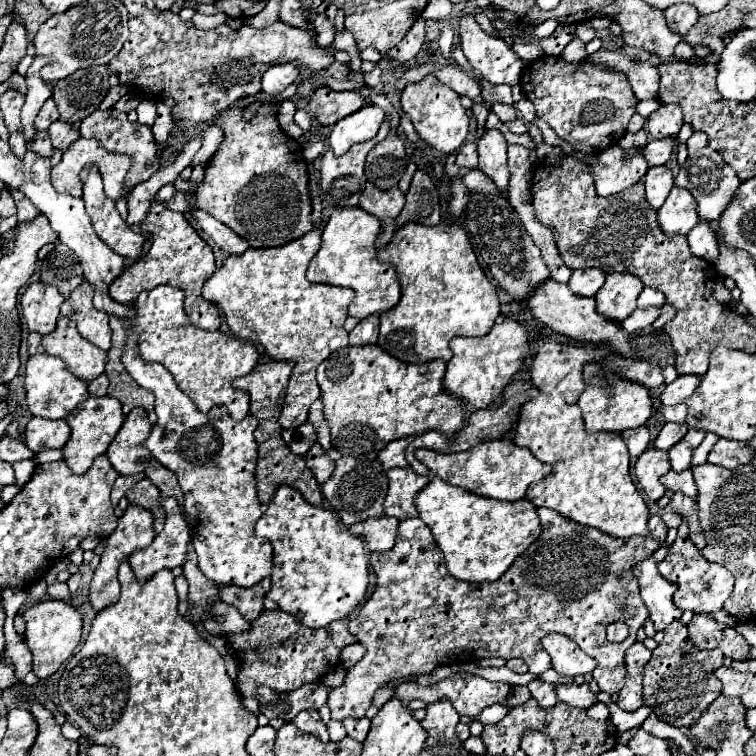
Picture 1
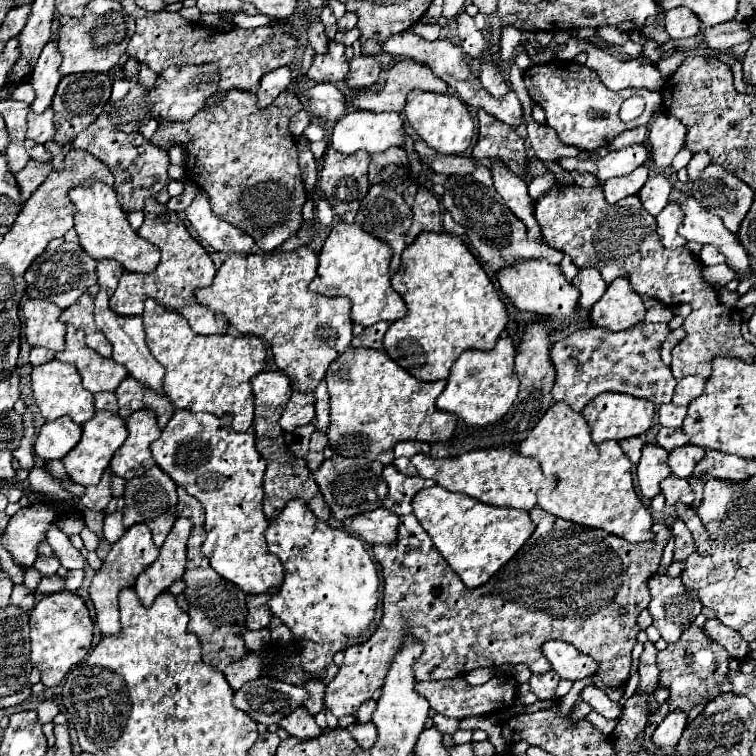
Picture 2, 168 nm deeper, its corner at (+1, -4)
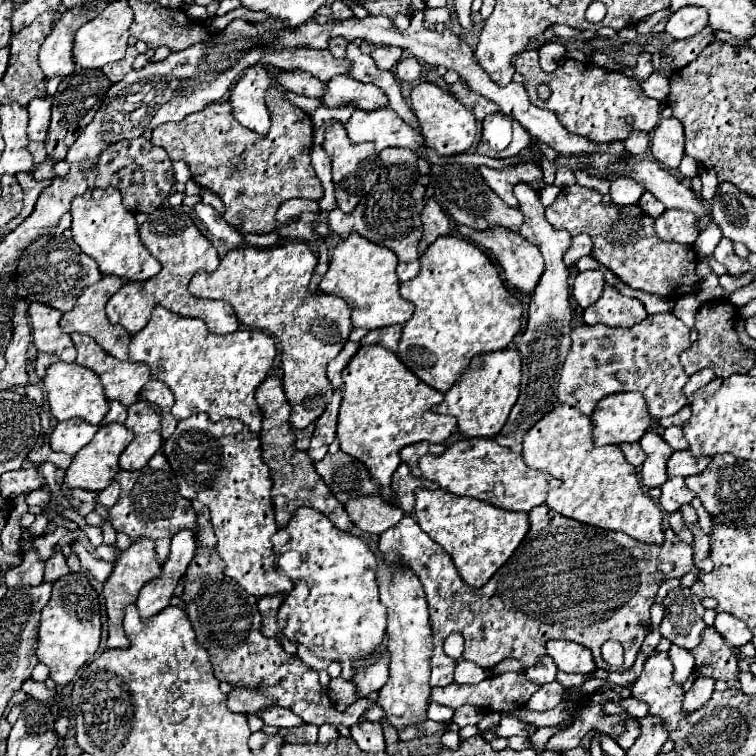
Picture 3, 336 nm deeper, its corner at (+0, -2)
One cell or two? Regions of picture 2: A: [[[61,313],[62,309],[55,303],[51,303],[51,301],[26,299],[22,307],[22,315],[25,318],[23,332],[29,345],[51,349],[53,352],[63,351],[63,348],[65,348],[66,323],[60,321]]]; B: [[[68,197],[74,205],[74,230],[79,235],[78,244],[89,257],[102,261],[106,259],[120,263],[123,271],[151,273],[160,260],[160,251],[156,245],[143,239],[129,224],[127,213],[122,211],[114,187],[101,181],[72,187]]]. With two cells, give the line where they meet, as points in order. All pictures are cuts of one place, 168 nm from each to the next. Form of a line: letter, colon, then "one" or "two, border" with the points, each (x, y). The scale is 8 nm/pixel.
A: one
B: one

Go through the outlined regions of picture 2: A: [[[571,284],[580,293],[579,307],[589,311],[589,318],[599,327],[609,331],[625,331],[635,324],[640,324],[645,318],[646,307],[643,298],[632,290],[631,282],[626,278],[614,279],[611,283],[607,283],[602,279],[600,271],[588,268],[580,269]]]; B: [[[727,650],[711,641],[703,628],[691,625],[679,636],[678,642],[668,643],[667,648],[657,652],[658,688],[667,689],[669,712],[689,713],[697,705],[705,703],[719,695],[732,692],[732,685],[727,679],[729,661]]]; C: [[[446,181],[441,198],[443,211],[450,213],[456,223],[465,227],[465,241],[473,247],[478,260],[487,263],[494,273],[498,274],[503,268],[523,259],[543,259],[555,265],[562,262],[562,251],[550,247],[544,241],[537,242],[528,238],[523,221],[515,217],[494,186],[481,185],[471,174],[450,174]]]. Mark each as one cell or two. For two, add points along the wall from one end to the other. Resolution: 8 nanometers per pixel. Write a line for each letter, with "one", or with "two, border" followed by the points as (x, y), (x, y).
A: two, border (608, 283), (604, 293), (589, 309), (590, 311)
B: one
C: one

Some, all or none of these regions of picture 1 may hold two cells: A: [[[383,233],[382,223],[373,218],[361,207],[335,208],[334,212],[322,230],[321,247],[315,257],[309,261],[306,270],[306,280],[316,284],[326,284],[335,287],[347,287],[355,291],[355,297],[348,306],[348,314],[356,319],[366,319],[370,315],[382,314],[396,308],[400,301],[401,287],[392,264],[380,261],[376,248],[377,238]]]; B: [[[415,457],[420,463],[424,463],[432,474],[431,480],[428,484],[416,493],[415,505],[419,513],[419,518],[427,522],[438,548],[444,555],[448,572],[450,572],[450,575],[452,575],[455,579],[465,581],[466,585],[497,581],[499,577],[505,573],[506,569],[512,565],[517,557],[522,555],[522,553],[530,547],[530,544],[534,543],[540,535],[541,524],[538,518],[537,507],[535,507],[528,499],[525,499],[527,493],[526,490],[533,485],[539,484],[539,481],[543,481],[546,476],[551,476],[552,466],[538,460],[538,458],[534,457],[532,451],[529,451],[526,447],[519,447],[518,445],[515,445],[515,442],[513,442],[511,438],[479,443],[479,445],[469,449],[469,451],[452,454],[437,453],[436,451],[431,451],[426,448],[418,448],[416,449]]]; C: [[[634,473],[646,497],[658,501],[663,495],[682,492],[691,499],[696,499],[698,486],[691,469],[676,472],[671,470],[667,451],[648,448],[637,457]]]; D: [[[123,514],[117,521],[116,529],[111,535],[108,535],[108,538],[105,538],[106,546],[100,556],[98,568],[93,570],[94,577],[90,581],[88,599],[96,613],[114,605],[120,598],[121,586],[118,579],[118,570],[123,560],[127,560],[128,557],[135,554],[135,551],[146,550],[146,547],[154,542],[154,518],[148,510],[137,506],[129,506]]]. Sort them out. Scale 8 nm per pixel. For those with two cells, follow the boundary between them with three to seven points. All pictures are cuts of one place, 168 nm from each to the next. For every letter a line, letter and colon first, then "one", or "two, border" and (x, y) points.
A: one
B: two, border (432, 475), (439, 476), (450, 484), (465, 488), (482, 496), (500, 500), (524, 498)
C: two, border (670, 470), (659, 479), (668, 493)
D: one

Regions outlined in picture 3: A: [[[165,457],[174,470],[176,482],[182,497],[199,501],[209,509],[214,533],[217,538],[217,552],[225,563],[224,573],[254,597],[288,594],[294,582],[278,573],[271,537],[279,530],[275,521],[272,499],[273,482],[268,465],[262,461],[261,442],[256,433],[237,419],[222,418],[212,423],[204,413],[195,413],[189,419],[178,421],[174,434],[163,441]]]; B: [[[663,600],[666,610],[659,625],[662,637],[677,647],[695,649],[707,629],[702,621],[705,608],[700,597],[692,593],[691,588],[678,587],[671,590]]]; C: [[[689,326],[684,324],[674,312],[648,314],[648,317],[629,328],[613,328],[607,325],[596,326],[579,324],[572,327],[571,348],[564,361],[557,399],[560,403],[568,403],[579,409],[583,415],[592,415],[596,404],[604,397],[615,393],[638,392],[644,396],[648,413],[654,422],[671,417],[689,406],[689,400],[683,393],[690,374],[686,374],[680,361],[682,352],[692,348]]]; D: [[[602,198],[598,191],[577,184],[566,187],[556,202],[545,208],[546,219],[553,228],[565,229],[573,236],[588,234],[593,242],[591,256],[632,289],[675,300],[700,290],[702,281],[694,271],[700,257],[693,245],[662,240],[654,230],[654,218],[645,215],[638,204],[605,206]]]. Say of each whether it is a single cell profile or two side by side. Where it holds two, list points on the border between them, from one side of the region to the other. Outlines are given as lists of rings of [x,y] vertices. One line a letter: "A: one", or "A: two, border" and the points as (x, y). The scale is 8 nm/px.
A: one
B: one
C: one
D: one

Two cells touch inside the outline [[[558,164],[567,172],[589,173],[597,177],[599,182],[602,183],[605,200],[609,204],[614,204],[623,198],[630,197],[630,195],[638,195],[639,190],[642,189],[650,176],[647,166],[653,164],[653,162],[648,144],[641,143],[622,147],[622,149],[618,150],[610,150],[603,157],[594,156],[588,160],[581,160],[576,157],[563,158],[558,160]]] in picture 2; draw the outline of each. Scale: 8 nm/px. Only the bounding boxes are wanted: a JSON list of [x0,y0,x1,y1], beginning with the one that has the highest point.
[[558,143,653,182],[602,166,650,204]]

